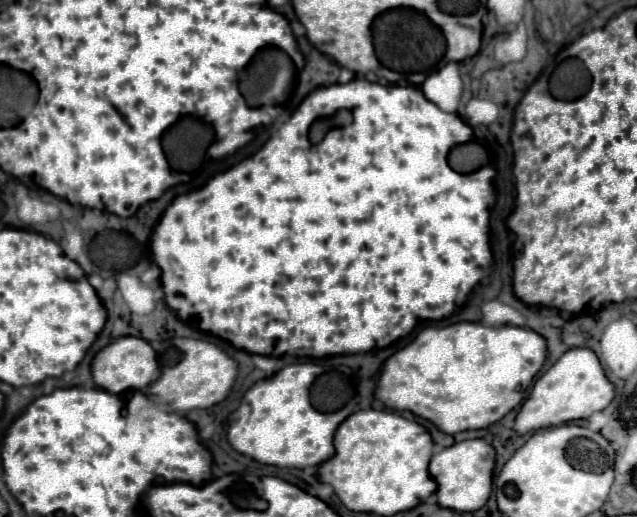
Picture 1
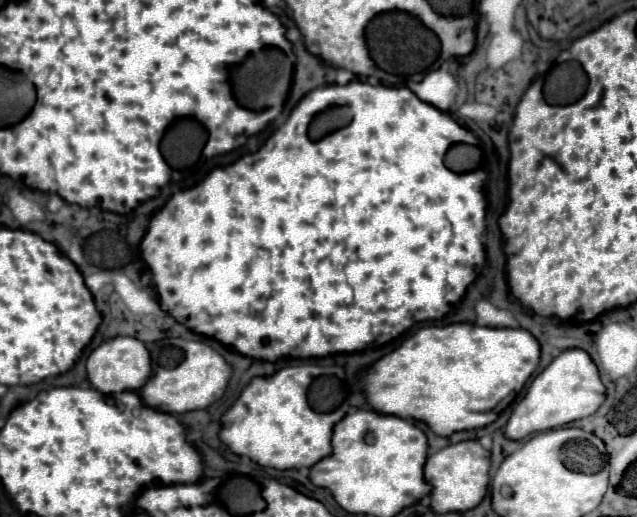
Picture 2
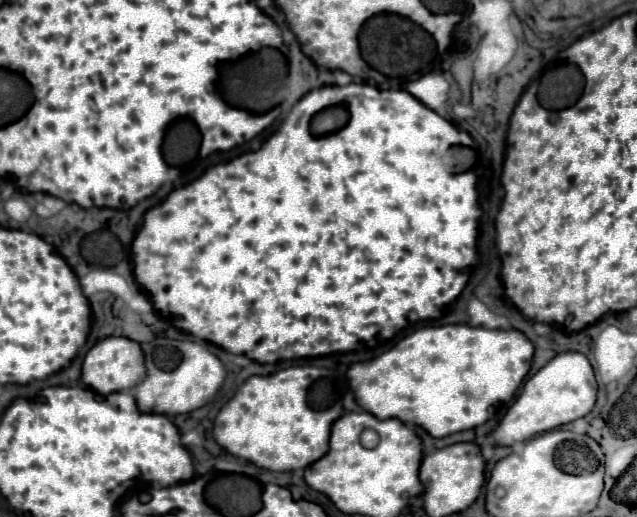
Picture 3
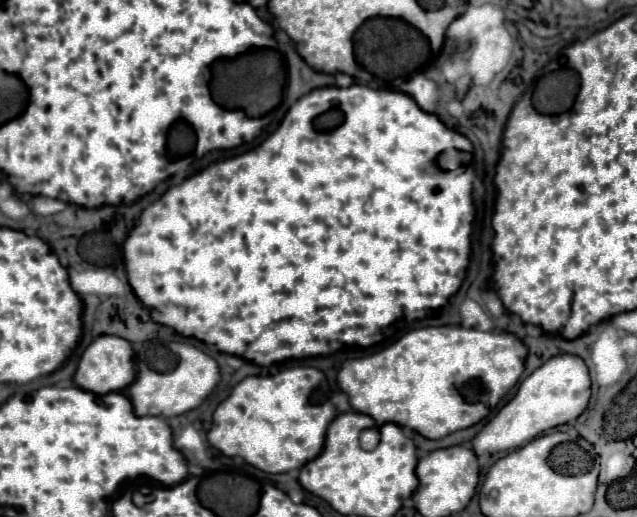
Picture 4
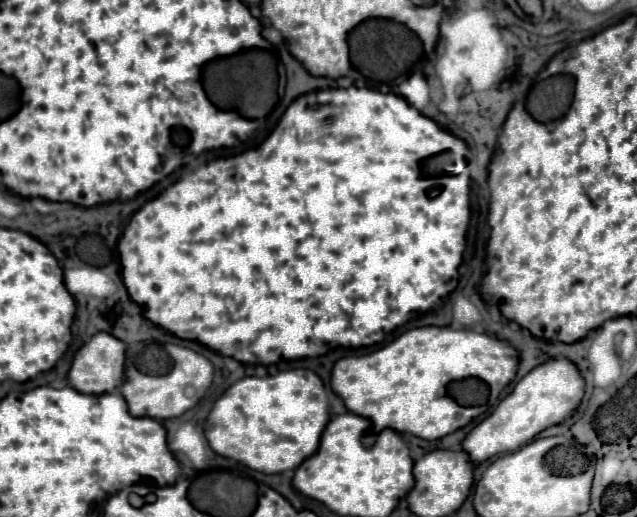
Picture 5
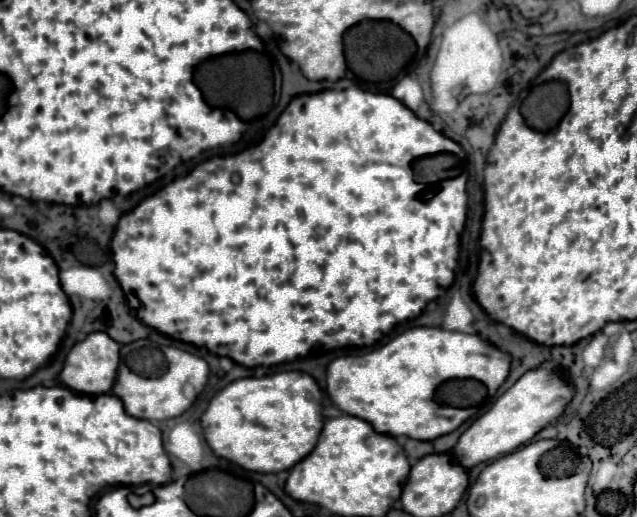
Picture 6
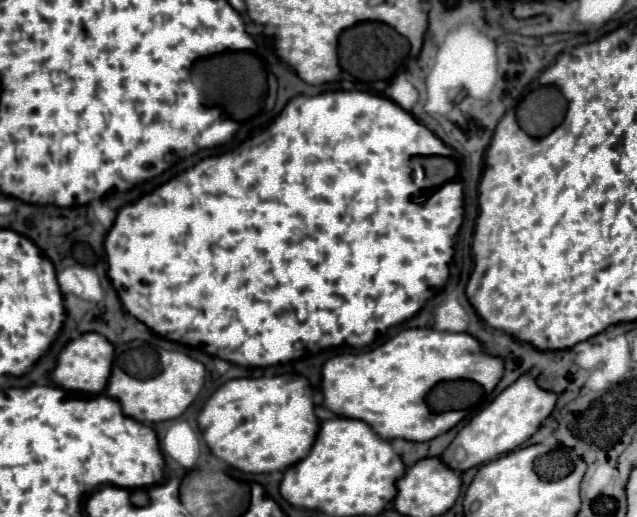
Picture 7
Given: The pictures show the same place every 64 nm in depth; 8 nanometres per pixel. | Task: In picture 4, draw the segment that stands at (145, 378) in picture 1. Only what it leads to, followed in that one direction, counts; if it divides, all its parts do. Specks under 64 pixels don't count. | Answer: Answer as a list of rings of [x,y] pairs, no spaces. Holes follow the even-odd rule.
[[[100,336],[96,338],[82,354],[74,382],[88,390],[88,392],[96,392],[96,394],[108,394],[108,392],[122,392],[126,390],[134,378],[136,378],[136,368],[134,368],[134,350],[132,344],[124,338],[118,336]]]

